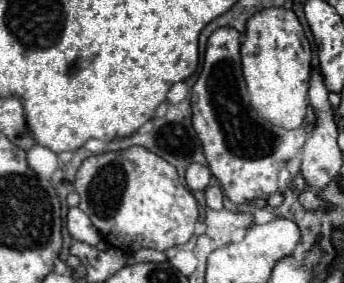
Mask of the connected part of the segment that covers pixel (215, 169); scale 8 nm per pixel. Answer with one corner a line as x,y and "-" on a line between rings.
221,27
217,29
209,41
207,41
207,49
205,49
205,59
203,59
203,69
197,77
197,83
193,85
191,91
191,111
193,111
193,129
197,131
201,145
203,145
203,153
205,159
209,163
209,169
213,173
213,177
219,181
219,185
223,187
225,197
231,203
251,203
253,199
259,197
269,197
277,191
277,173
279,169
287,163
287,159
295,157
301,147
305,145
307,139
307,123
303,123
299,129
281,129
269,121
263,121
255,109
249,103
249,93
243,81
243,73
241,73
241,57
239,57
239,33
235,29
229,27

